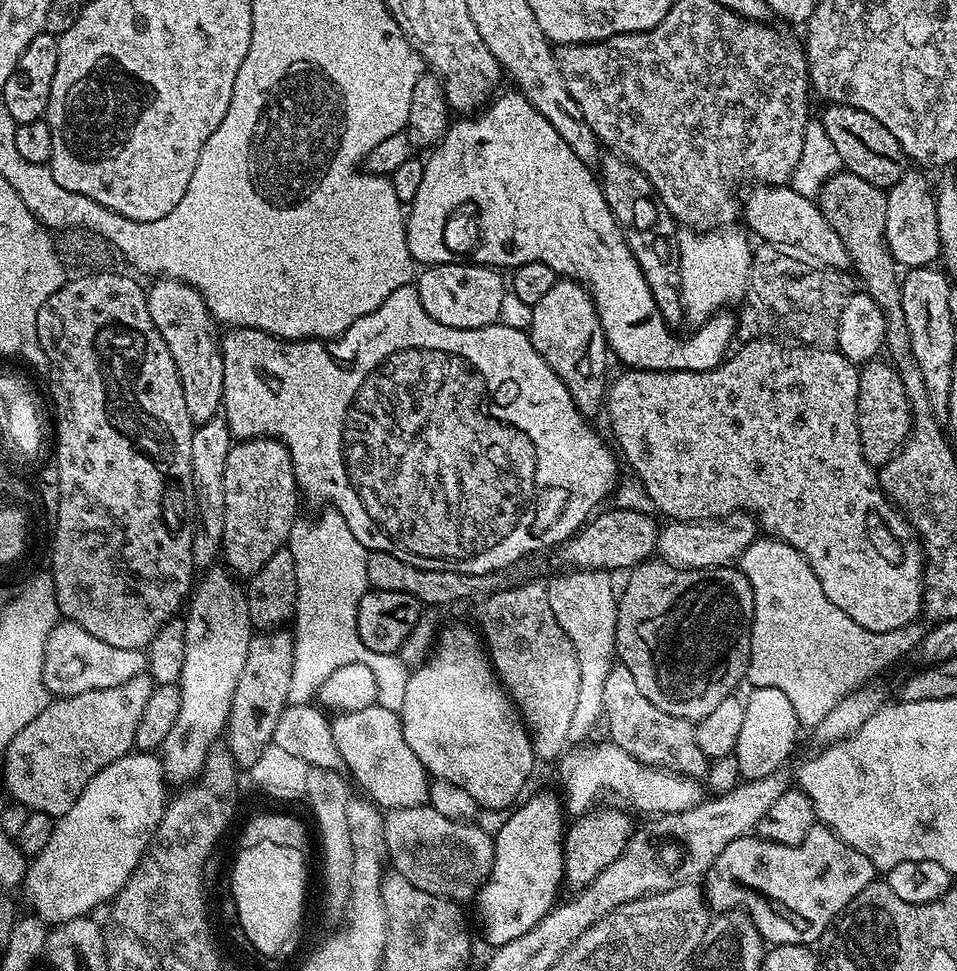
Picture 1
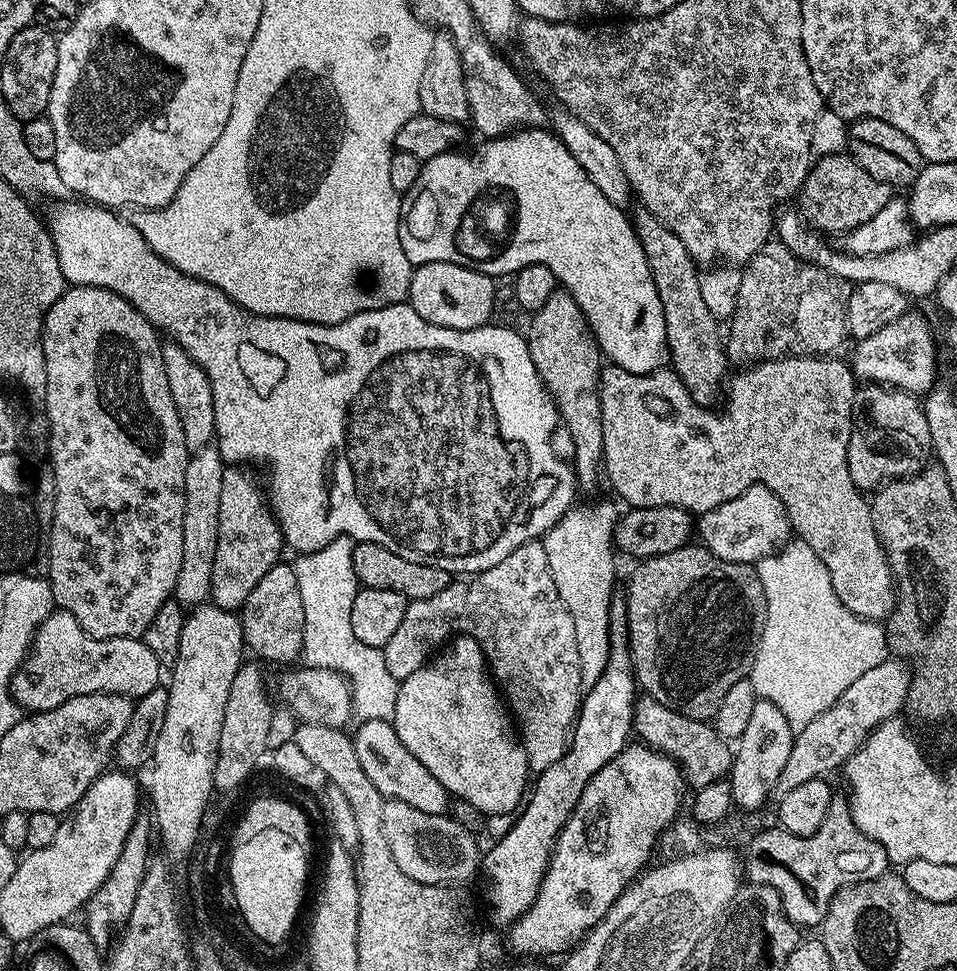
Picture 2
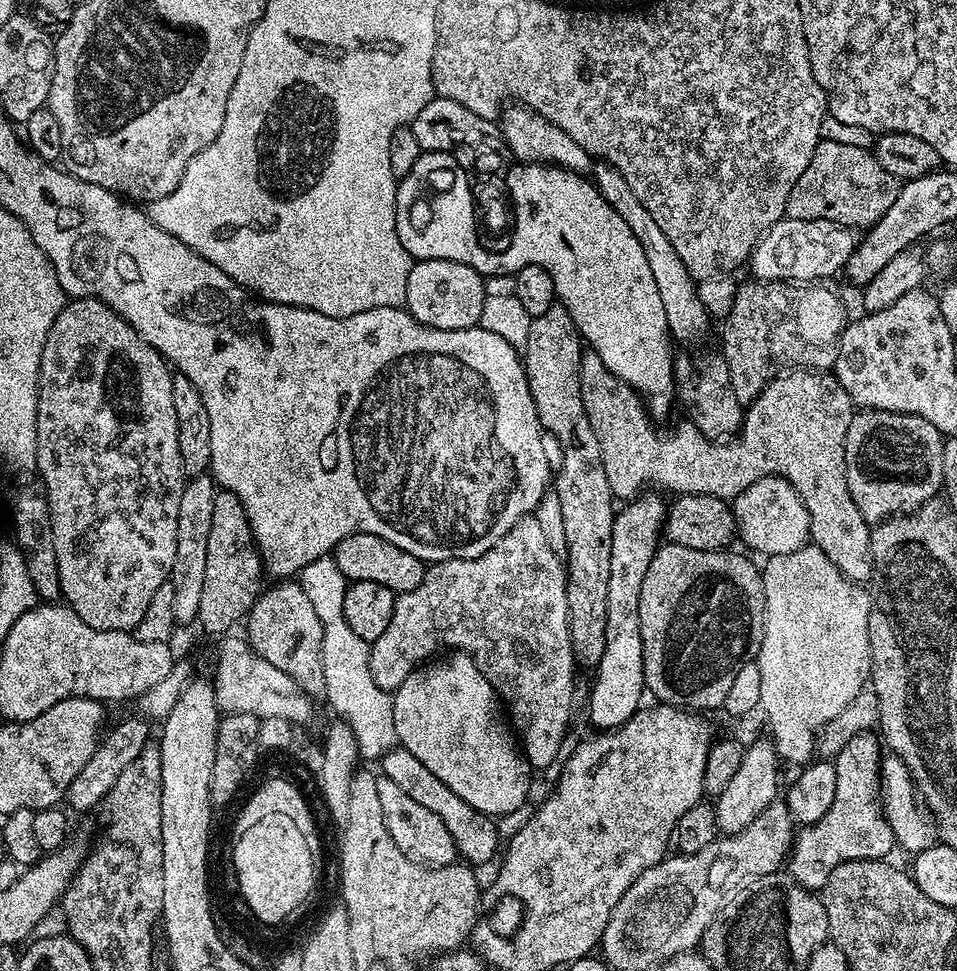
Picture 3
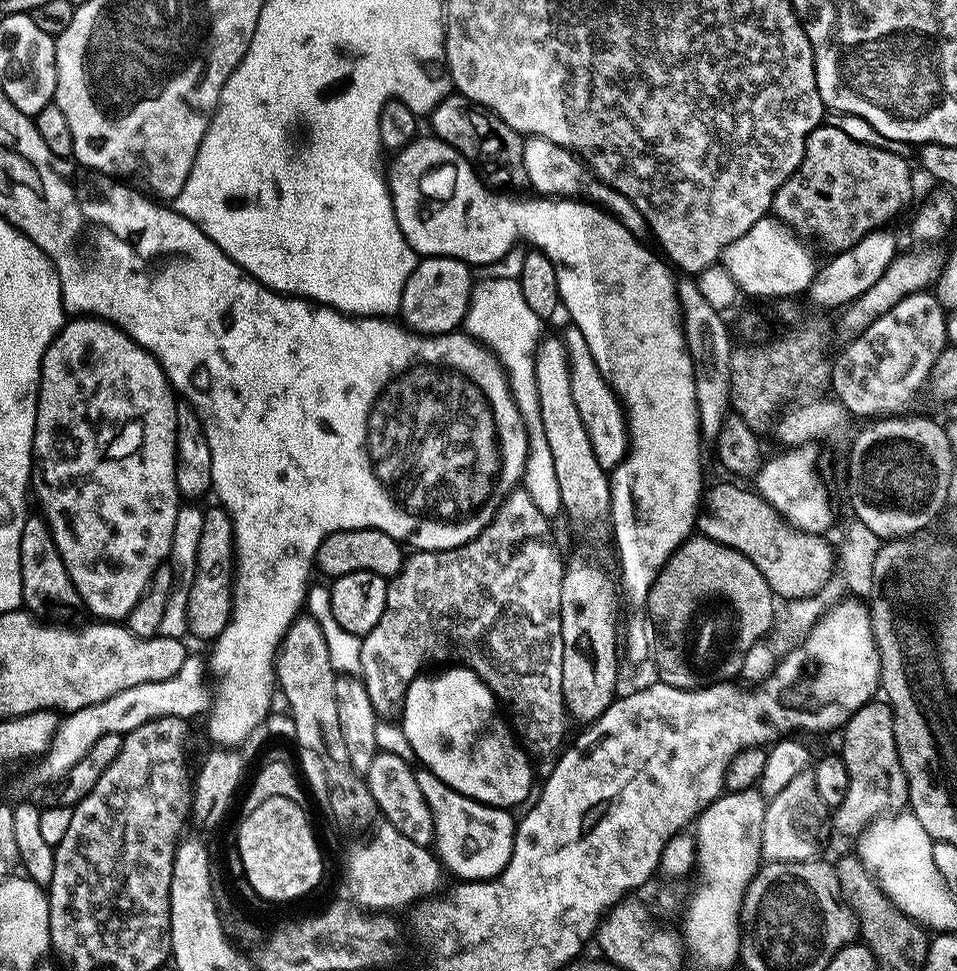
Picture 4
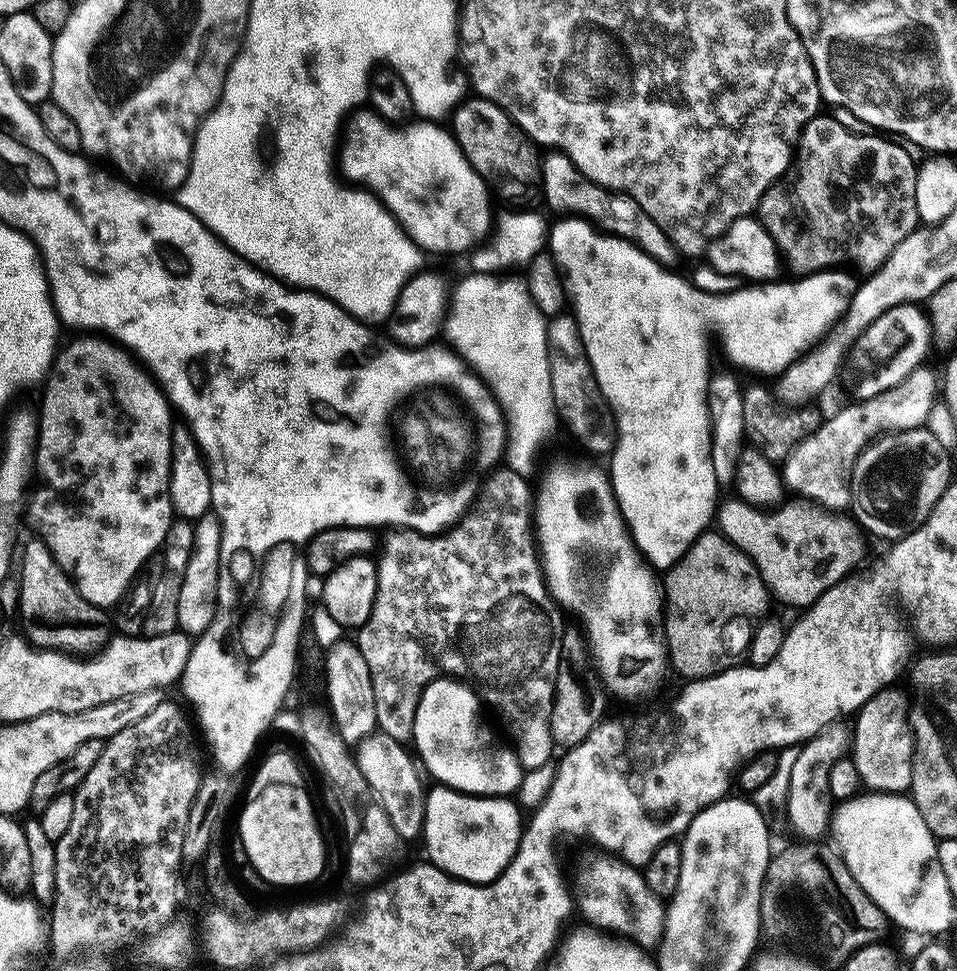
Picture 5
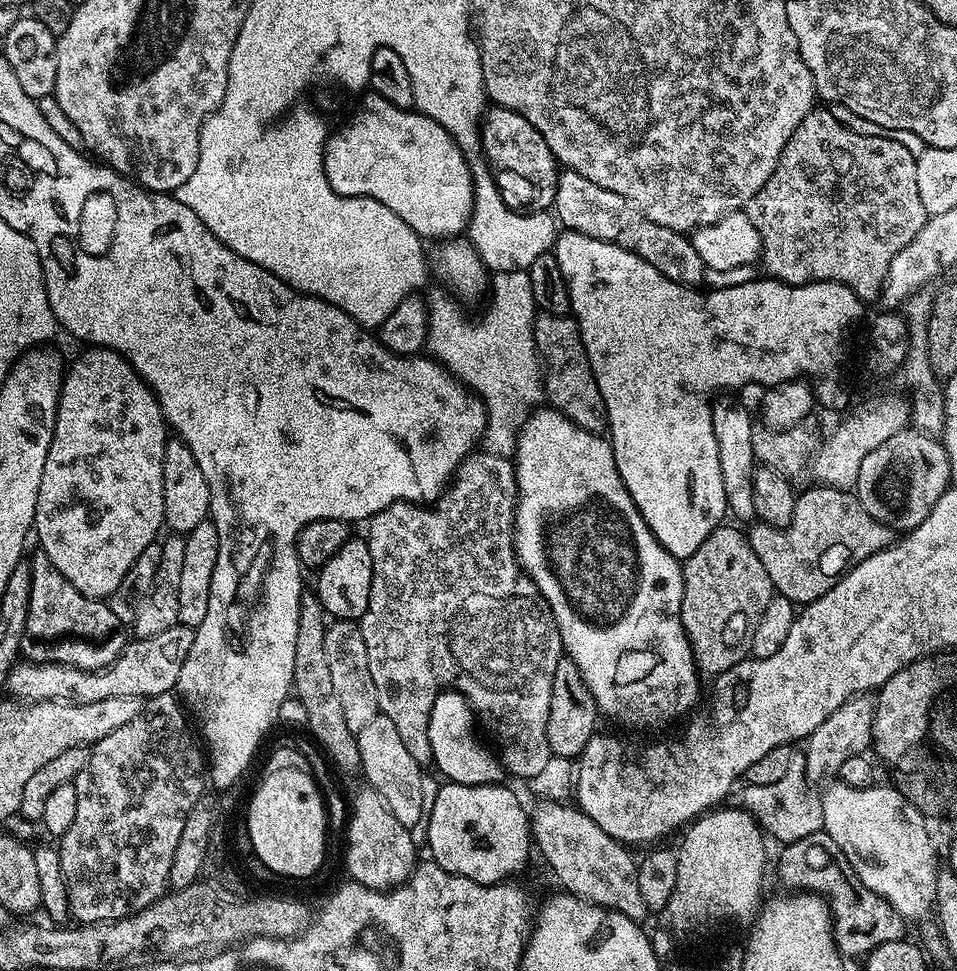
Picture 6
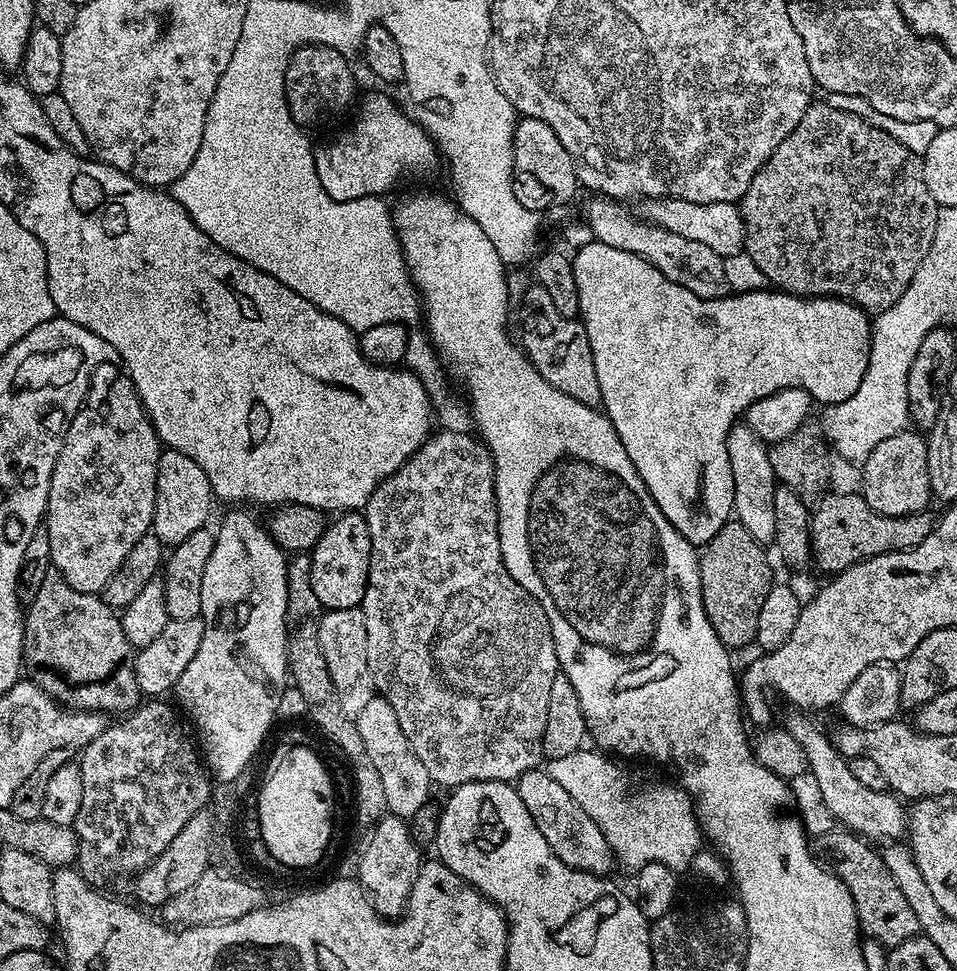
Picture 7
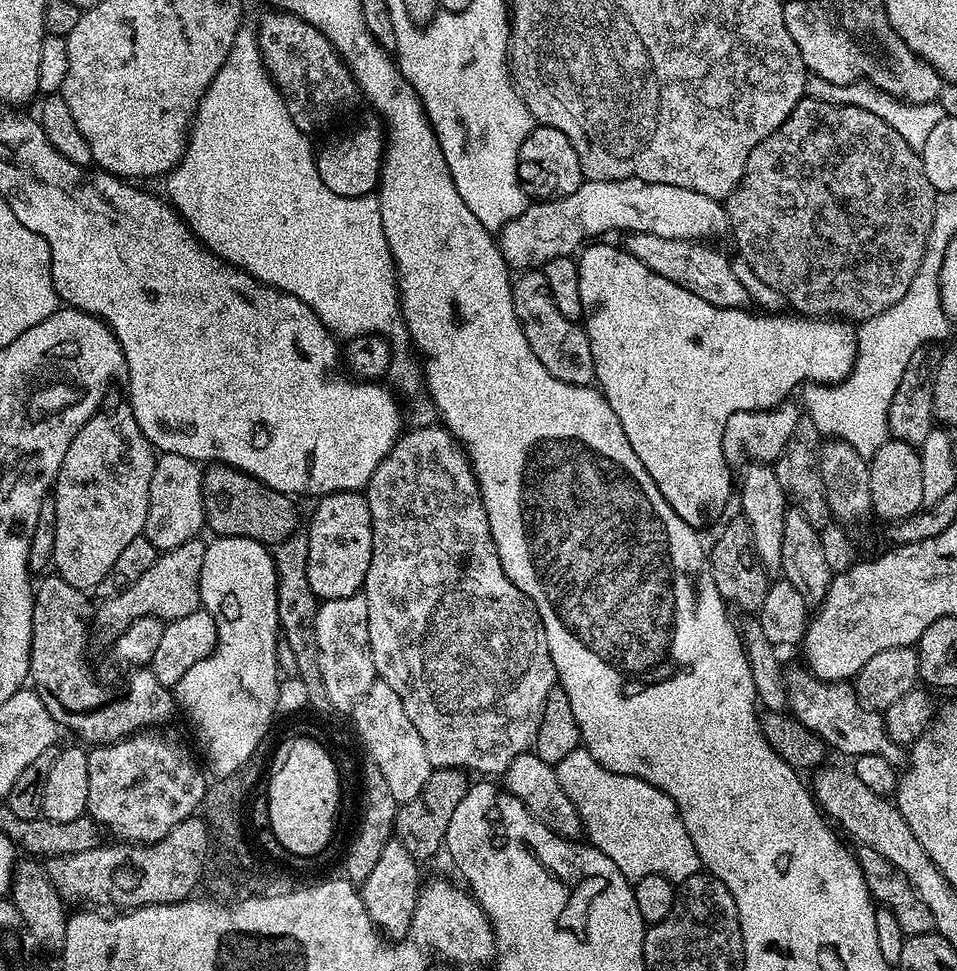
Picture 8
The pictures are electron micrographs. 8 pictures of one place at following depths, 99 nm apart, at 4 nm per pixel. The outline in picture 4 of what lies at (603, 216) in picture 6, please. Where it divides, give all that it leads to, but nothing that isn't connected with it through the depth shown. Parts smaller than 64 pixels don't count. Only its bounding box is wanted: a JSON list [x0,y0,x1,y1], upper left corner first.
[524,137,645,238]

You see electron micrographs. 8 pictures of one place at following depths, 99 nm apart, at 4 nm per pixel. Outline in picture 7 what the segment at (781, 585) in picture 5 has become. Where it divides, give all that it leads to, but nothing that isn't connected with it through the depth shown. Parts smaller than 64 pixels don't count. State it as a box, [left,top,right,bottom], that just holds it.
[812,492,937,574]

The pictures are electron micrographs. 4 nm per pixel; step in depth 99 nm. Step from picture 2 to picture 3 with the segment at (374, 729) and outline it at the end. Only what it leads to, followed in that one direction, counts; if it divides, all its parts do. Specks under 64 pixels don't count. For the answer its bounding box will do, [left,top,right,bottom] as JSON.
[382,746,498,865]

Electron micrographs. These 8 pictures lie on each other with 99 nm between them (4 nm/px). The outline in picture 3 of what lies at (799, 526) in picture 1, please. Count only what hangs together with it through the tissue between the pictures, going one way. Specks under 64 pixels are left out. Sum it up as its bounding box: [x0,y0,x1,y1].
[580,350,874,582]

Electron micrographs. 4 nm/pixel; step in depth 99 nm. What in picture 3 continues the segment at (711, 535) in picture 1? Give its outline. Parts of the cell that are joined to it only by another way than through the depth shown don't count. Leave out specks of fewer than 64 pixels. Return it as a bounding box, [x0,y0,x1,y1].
[731,476,812,557]

